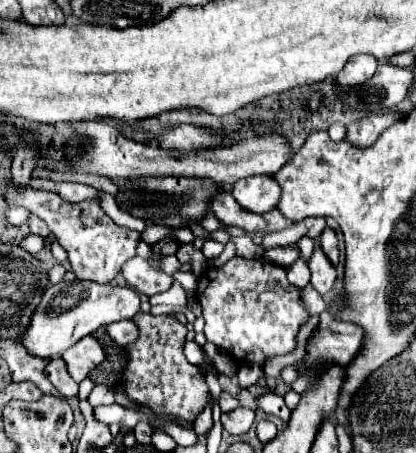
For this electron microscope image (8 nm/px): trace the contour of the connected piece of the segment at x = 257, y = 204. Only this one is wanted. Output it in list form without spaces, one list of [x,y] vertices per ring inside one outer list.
[[[252,176],[236,182],[232,186],[232,196],[246,212],[264,214],[276,208],[280,190],[272,176]]]

